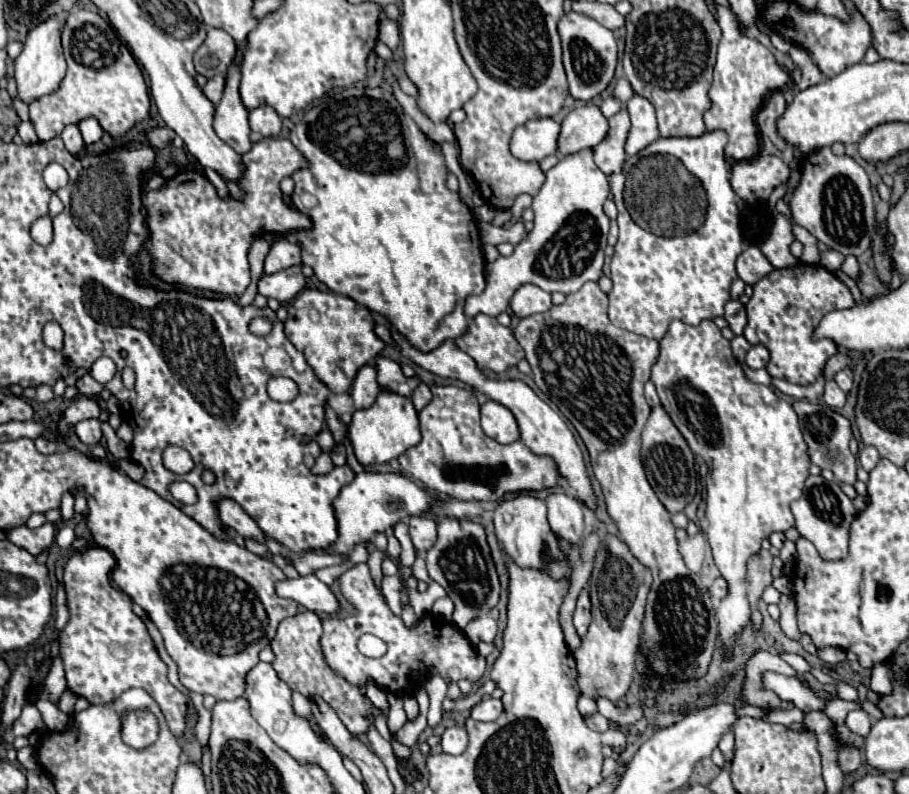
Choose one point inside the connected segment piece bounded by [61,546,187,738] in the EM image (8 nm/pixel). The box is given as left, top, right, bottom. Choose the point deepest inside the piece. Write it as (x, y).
(97, 646)

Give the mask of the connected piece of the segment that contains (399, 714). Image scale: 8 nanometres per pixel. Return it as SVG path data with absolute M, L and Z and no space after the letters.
M389 692L387 698L389 698L389 704L391 704L389 714L387 714L389 716L387 724L389 724L389 730L395 732L397 728L401 728L407 722L407 716L405 716L405 710L403 710L403 694Z

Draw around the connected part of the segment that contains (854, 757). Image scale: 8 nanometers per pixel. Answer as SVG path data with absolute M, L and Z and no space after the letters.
M839 746L837 752L839 752L837 760L839 760L839 766L841 766L843 774L853 774L863 764L861 750L857 750L853 746Z

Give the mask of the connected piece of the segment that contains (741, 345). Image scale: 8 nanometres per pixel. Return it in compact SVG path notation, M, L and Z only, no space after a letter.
M735 336L735 338L731 340L731 348L733 348L733 354L737 356L737 360L739 360L739 362L743 362L743 360L745 360L747 350L751 348L751 344L749 344L743 336Z

